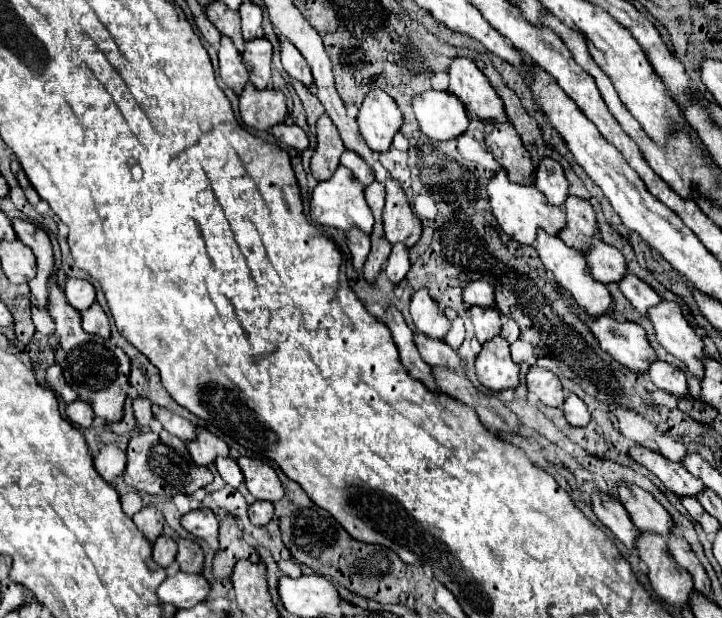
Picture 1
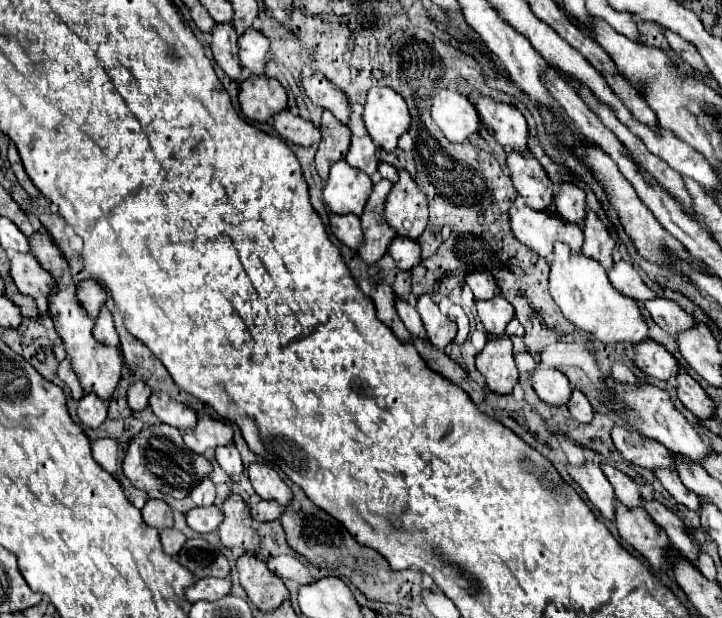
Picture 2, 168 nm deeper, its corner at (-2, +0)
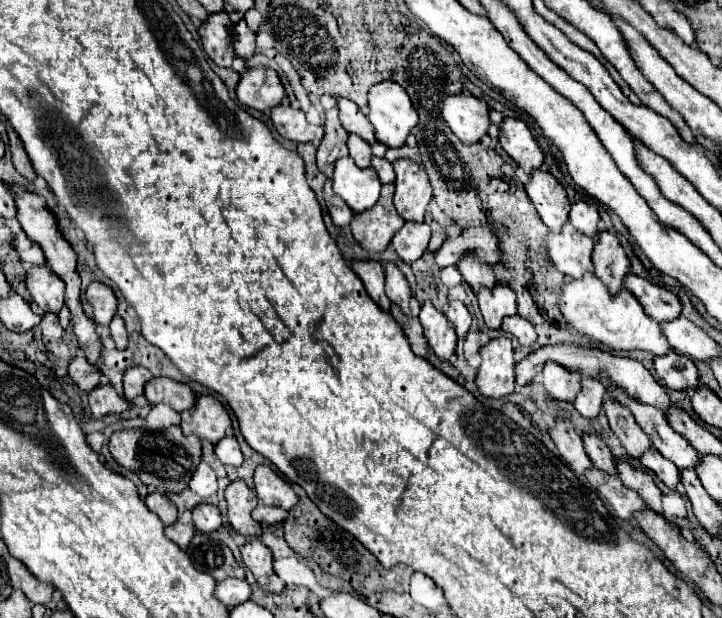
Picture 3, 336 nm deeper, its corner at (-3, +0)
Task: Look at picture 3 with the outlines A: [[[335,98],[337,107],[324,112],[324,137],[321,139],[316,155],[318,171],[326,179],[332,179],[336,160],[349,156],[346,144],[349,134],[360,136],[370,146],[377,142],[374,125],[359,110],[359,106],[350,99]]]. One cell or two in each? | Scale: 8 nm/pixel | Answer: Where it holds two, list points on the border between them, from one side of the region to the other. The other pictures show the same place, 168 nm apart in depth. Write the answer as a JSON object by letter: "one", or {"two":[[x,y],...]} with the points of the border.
{"A":{"two":[[337,106],[339,121],[349,133]]}}

